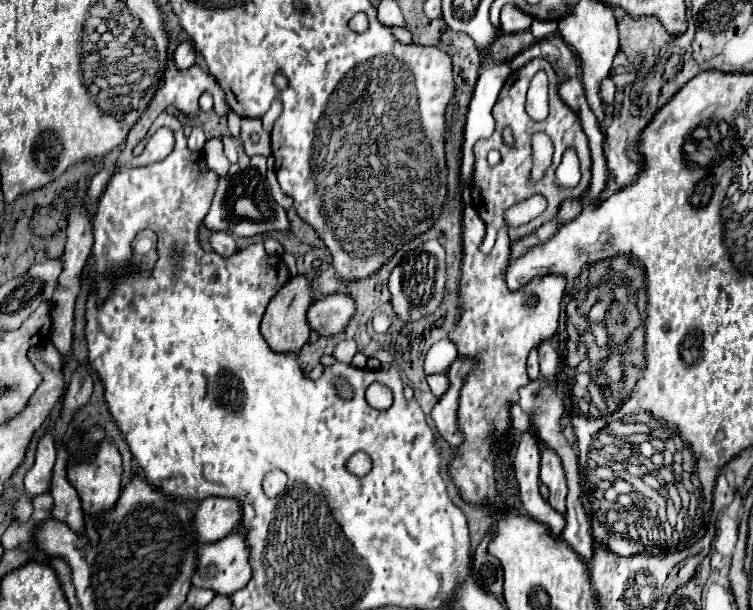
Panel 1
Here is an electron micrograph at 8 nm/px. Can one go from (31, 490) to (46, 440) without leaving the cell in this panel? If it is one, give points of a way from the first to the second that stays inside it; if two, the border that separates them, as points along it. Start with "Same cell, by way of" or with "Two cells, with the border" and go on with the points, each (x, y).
Same cell, by way of (36, 470), (41, 450)

